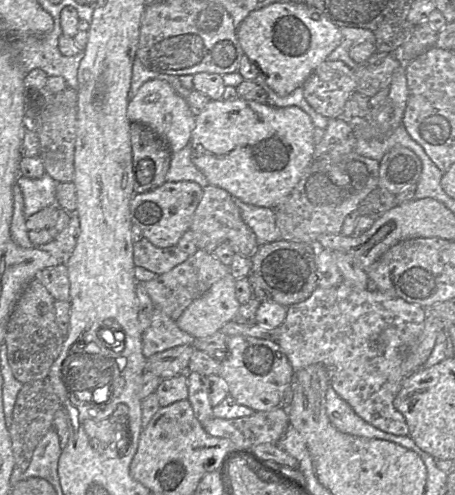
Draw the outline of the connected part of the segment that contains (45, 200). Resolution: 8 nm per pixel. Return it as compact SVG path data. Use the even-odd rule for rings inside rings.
M45 173L41 178L30 179L20 176L16 185L24 198L24 215L26 218L48 206L56 205L56 188L58 182Z

